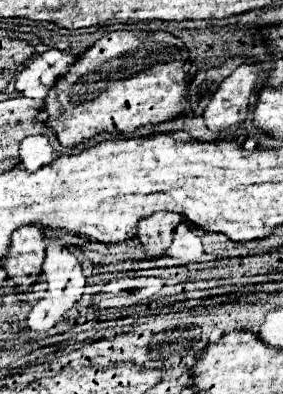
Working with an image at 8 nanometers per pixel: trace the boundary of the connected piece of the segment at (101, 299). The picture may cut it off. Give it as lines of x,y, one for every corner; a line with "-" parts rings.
120,277
108,282
108,289
97,293
92,302
96,309
128,307
157,294
164,280
156,277

